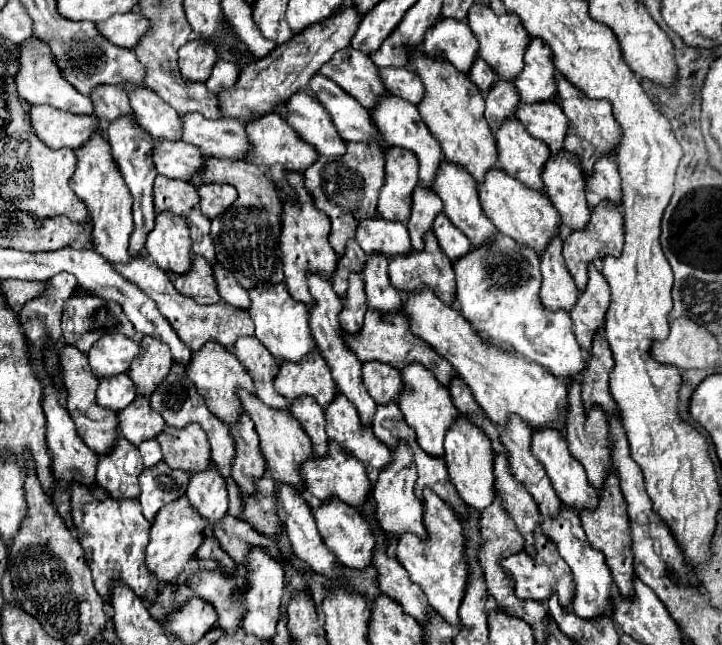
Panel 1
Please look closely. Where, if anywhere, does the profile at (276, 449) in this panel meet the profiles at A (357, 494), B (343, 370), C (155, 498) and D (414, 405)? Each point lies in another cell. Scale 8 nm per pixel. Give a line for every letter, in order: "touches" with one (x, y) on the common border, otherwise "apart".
A: touches (300, 473)
B: apart
C: apart
D: apart

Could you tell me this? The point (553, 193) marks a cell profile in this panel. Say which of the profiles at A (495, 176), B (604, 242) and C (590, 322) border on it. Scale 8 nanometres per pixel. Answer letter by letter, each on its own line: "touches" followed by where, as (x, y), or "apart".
A: touches (555, 208)
B: touches (585, 225)
C: apart

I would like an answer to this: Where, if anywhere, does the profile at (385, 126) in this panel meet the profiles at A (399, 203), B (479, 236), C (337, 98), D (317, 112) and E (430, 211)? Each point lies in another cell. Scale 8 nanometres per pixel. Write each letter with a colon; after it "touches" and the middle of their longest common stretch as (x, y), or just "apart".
A: touches (411, 152)
B: touches (436, 173)
C: touches (375, 128)
D: apart
E: touches (424, 186)

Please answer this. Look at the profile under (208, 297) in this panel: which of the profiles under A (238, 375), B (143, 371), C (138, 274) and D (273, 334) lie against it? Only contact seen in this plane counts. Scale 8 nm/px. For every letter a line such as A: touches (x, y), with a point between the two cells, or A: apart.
A: apart
B: apart
C: touches (189, 296)
D: apart

